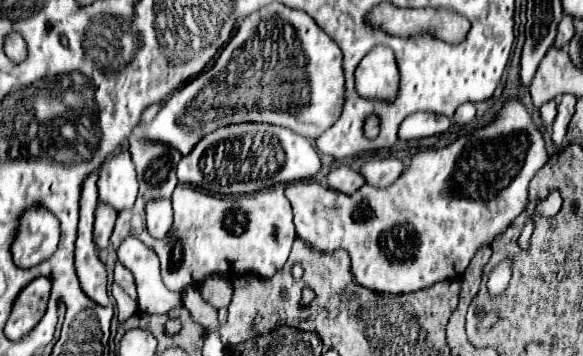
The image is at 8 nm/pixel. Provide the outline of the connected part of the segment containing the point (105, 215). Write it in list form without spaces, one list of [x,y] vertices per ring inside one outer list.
[[[98,204],[96,222],[94,222],[94,244],[96,244],[98,250],[108,248],[110,236],[112,236],[114,224],[116,224],[116,216],[118,216],[118,212],[114,208]]]

